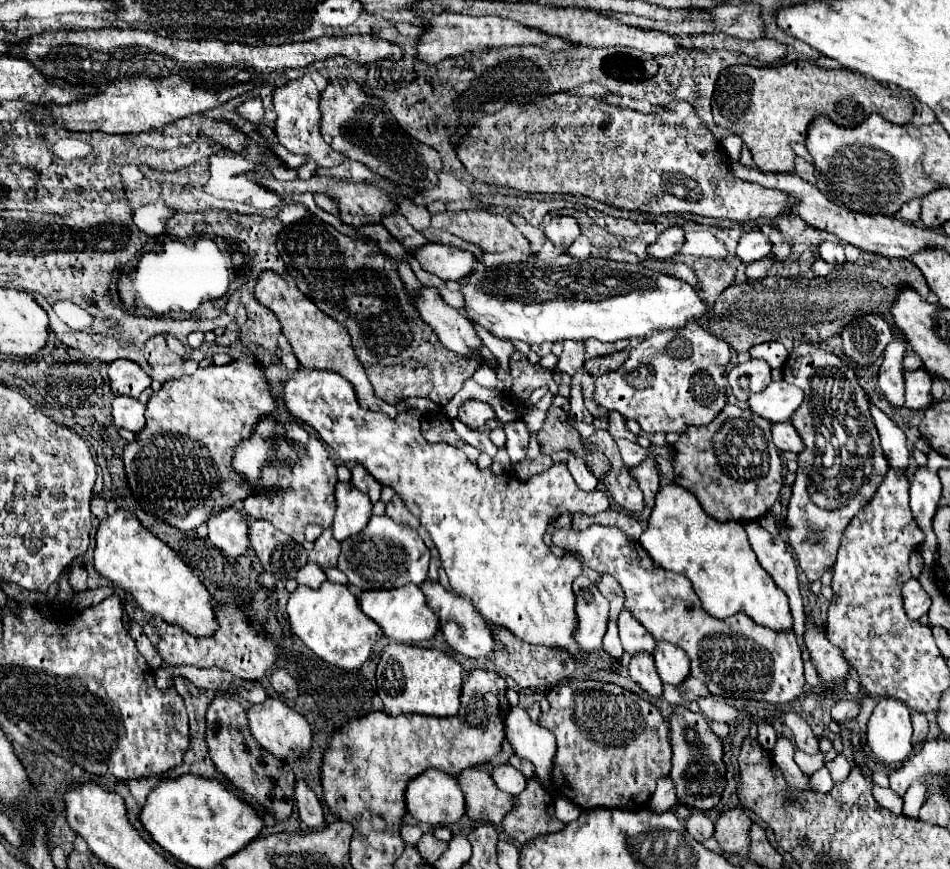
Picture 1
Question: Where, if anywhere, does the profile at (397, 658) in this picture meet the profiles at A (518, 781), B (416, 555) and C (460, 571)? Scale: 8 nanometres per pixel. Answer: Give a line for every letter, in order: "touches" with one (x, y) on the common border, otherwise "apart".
A: apart
B: apart
C: apart

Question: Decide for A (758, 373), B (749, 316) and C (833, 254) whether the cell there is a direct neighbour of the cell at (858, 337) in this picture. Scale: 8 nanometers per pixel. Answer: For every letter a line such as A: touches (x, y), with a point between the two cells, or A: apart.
A: apart
B: touches (858, 317)
C: apart

